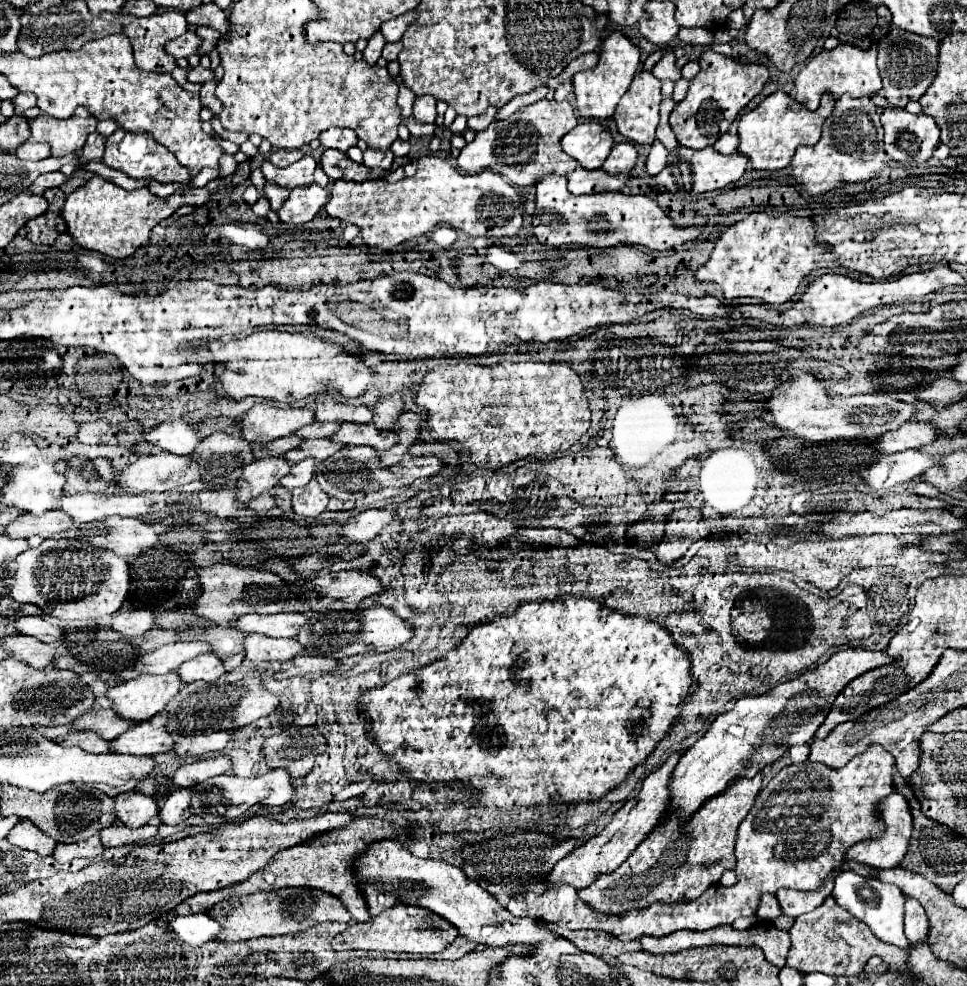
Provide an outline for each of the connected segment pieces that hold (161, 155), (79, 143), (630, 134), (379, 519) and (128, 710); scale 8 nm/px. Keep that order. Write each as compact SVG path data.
M123 133L123 141L119 137L107 137L103 163L111 169L123 171L125 175L129 175L133 179L153 179L153 181L161 181L163 185L165 183L189 185L193 181L193 175L189 173L189 169L181 169L181 165L175 161L173 153L169 153L159 143L155 143L153 137L149 137L145 133Z
M77 107L67 119L55 119L51 115L39 115L29 121L31 141L49 143L53 157L75 153L85 145L89 133L95 131L97 119L85 107Z
M641 71L617 105L615 121L619 133L633 143L651 145L659 123L659 103L661 81Z
M367 509L357 517L351 517L341 527L341 537L347 543L365 543L383 533L383 527L391 525L395 519L395 511L389 509Z
M141 675L137 679L125 681L107 691L107 697L115 705L115 713L123 719L147 721L157 715L165 705L179 693L183 681L179 675Z

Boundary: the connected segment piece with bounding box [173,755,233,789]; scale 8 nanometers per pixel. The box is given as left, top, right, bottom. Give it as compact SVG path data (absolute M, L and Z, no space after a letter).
M219 755L219 757L211 757L211 759L199 759L195 763L183 765L175 775L173 775L173 783L179 787L195 787L201 781L213 777L213 775L223 775L229 773L233 769L233 761L227 755Z

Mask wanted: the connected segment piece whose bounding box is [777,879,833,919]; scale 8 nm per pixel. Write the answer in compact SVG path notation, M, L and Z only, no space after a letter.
M833 879L825 883L825 887L817 891L789 891L789 889L779 889L777 891L777 901L781 905L781 913L787 917L799 917L809 911L813 911L817 905L821 905L821 899L829 897L833 889Z

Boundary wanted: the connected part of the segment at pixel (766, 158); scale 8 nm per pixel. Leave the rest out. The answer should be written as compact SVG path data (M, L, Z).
M781 91L771 93L769 97L763 99L755 109L745 113L739 121L739 153L743 153L753 169L783 169L791 163L793 153L801 145L815 145L821 137L821 127L829 113L833 111L833 97L829 93L821 95L819 109L809 111L803 103L793 101L791 95L785 95Z

